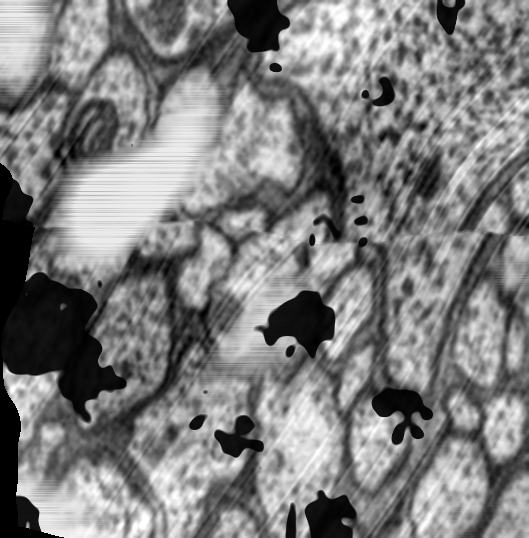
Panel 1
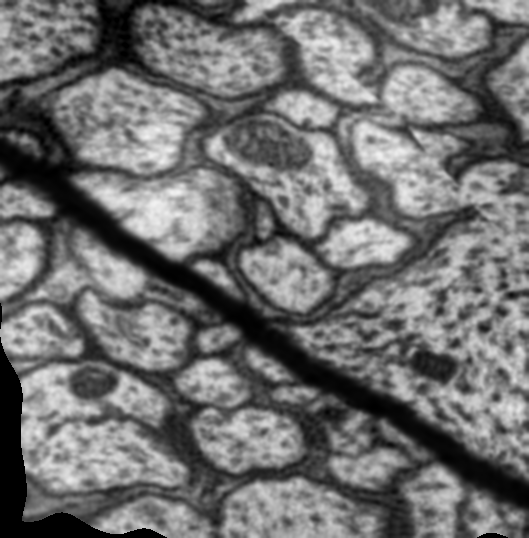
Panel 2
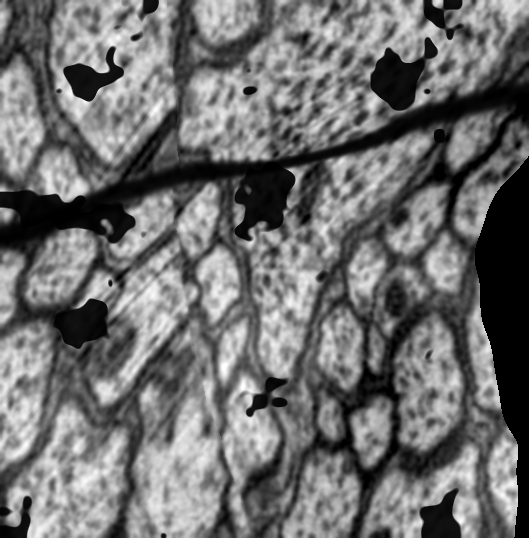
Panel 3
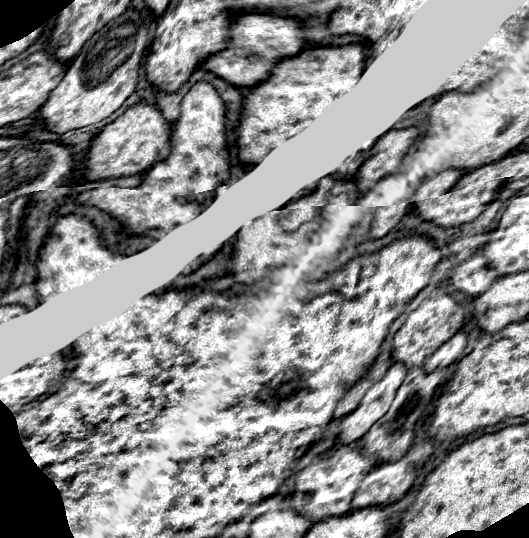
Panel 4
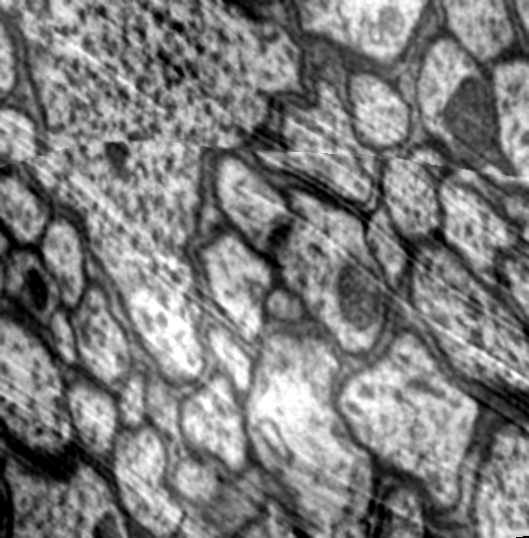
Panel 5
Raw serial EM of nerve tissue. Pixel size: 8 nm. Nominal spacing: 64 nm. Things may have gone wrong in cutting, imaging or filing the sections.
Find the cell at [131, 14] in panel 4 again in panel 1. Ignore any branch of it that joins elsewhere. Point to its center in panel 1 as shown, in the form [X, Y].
[117, 91]

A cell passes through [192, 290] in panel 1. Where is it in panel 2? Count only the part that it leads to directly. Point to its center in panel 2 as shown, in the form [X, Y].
[295, 106]

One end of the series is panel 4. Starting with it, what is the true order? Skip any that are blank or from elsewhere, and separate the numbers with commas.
4, 1, 3, 5, 2

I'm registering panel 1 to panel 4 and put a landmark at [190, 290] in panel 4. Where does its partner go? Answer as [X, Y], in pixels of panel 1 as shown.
[320, 144]

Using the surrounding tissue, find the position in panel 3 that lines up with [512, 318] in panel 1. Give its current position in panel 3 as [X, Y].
[369, 338]

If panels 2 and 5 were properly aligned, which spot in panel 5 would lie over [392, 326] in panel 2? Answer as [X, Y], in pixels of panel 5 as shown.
[155, 171]

